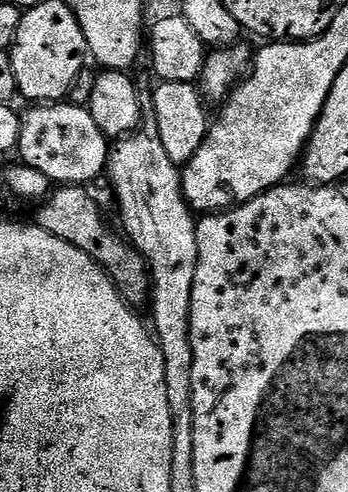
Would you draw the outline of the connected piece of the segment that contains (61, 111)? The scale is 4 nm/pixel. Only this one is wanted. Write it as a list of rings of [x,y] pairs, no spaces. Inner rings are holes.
[[[68,100],[53,104],[34,104],[29,107],[30,111],[20,118],[20,136],[16,154],[19,154],[21,165],[36,168],[49,180],[51,184],[58,186],[85,187],[86,182],[93,178],[102,178],[106,168],[106,156],[108,153],[108,139],[100,132],[96,120],[92,120],[89,109],[85,106],[73,106]]]

